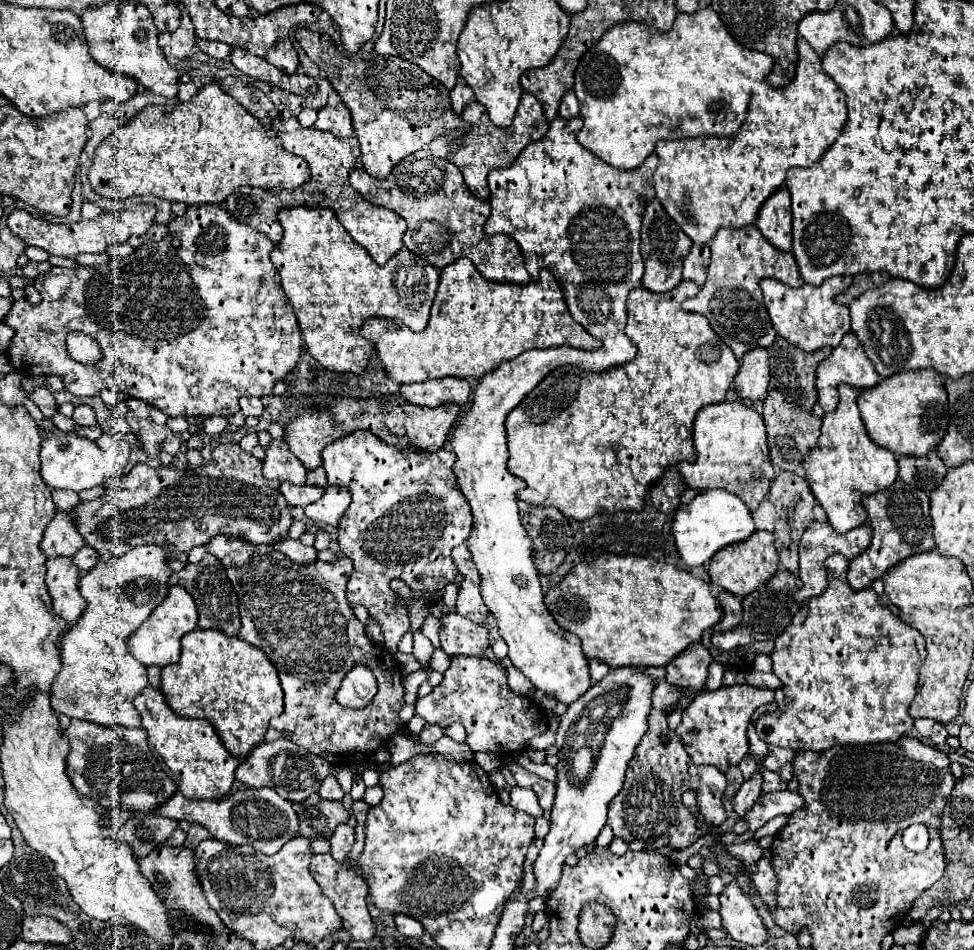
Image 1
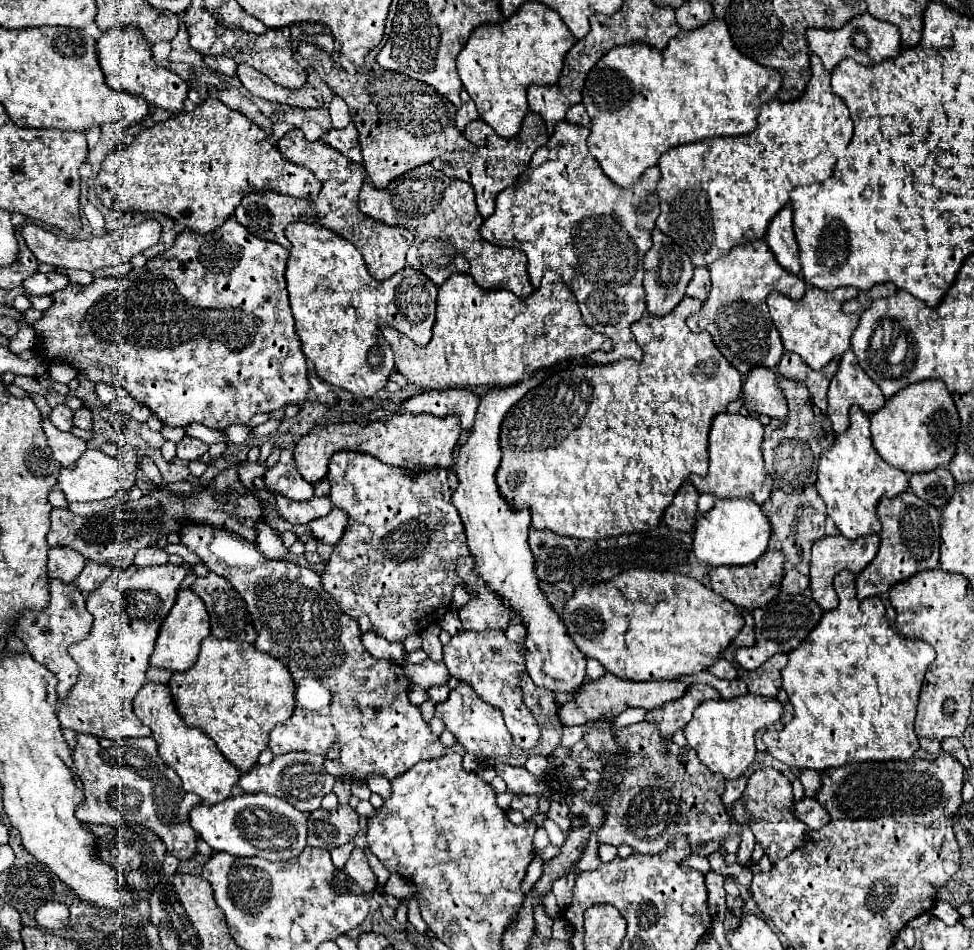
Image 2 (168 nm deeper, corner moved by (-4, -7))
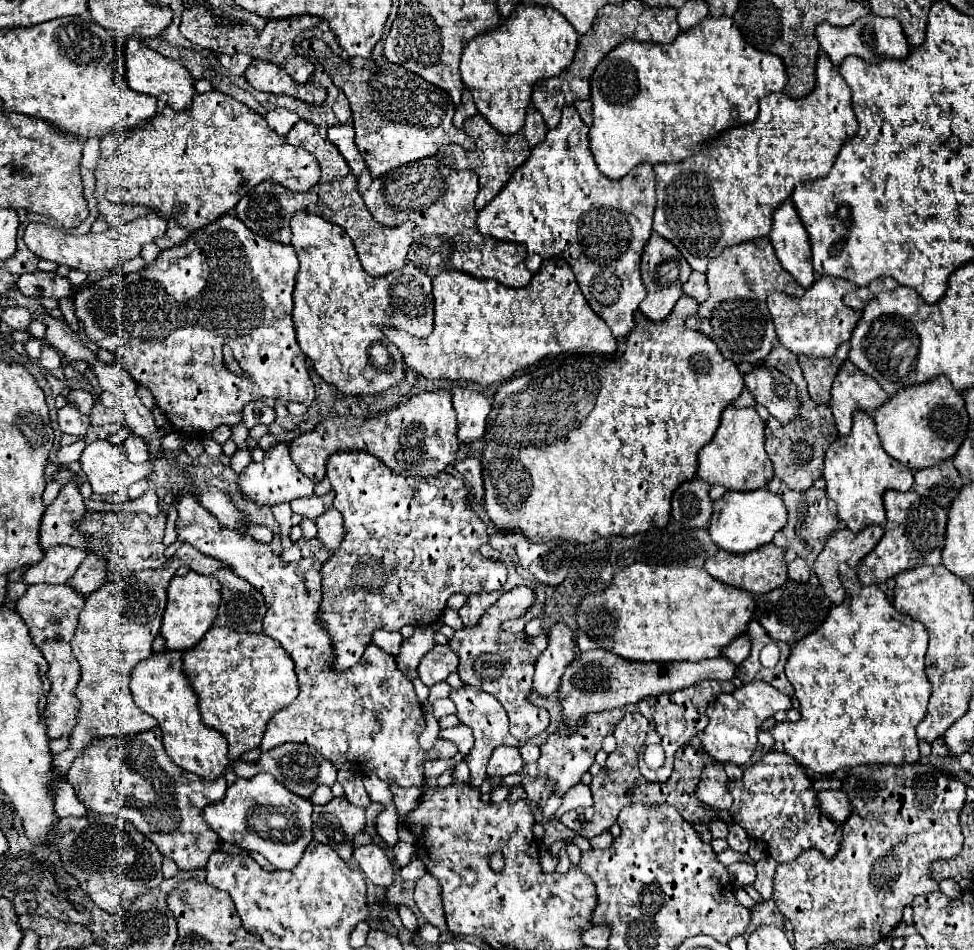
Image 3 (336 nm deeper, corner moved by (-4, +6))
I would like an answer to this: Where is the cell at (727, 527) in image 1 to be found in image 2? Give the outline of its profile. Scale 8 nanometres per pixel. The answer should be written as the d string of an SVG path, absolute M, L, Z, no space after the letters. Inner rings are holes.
M719 499L711 511L707 511L695 527L693 551L701 563L707 565L749 565L757 561L769 545L771 523L763 515L755 501L745 499Z

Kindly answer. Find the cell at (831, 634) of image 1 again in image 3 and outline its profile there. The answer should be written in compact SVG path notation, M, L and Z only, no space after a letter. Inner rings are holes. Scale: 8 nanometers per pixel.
M839 566L841 584L847 592L843 604L829 610L829 618L791 648L785 674L801 704L799 722L779 722L769 732L775 744L791 754L801 766L829 776L835 770L859 764L905 764L919 760L915 726L923 720L931 684L925 676L925 652L929 632L919 622L905 618L877 585L863 586L853 568Z

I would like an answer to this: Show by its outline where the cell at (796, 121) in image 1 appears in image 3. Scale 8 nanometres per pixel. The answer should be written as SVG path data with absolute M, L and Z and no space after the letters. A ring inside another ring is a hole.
M821 50L815 70L815 88L811 94L803 98L789 98L783 96L783 92L767 94L759 102L759 116L755 122L723 130L717 138L709 140L703 150L681 162L655 164L657 208L653 216L653 230L673 242L693 270L705 272L707 262L721 254L723 248L767 236L777 206L787 198L793 201L793 188L799 182L811 182L827 176L839 148L845 140L855 136L855 132L857 120L851 108L851 90L839 70L829 62L829 56Z

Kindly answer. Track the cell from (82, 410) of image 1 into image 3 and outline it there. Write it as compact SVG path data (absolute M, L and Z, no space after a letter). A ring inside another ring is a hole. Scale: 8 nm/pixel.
M71 390L69 396L67 396L67 400L71 404L75 404L85 414L91 414L91 410L95 406L95 398L89 392L85 392L85 390Z

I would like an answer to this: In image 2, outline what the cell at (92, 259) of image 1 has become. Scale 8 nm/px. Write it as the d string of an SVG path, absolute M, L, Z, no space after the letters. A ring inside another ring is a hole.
M125 263L125 265L121 265L121 267L99 269L99 271L95 271L93 275L95 275L95 277L123 277L123 275L127 275L131 269L133 269L133 265L131 265L131 263Z

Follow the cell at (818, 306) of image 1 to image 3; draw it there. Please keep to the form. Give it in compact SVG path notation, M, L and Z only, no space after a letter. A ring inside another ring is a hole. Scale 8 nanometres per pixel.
M821 276L815 280L811 288L805 290L801 298L793 298L789 294L773 292L767 298L767 306L777 330L779 342L789 348L795 356L833 356L837 346L849 342L851 332L861 318L861 312L843 304L843 296L847 292L857 290L853 282L843 278L829 278Z

